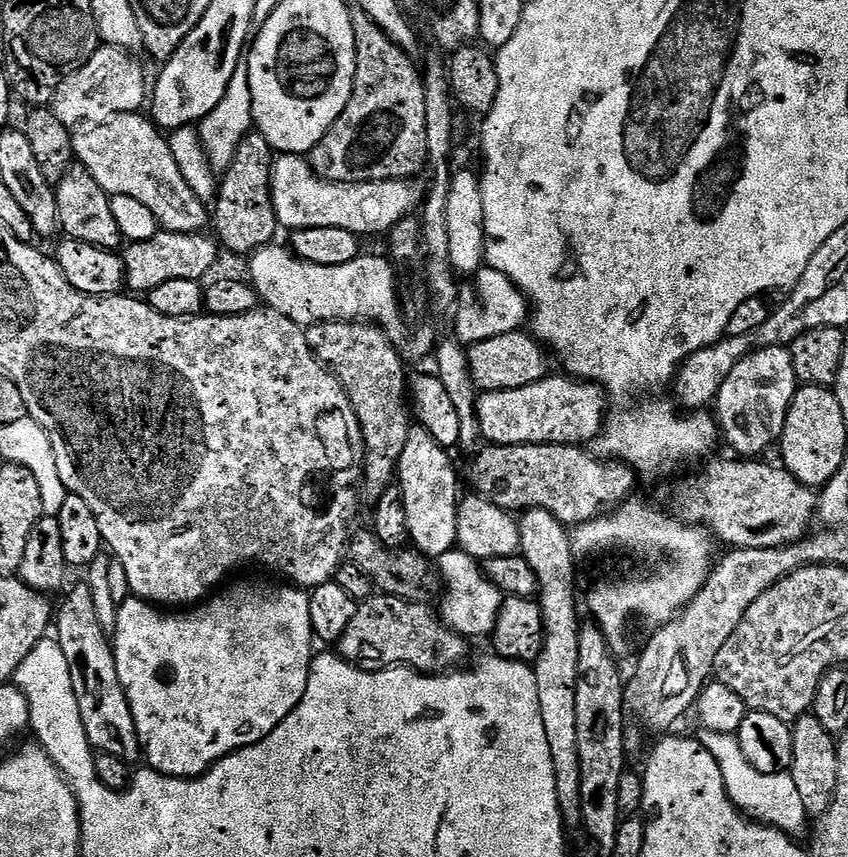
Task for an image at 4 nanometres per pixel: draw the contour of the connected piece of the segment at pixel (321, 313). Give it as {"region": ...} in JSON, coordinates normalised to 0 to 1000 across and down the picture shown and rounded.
{"region":[[[313,287],[296,295],[292,317],[297,321],[295,331],[302,337],[305,349],[315,358],[328,362],[355,380],[368,376],[401,373],[401,364],[406,364],[406,336],[401,336],[401,327],[406,327],[408,307],[400,310],[380,310],[364,303],[356,303],[338,288]]]}

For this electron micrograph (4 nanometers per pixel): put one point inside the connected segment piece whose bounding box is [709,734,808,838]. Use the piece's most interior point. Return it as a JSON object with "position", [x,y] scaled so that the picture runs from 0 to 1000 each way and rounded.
{"position":[913,933]}

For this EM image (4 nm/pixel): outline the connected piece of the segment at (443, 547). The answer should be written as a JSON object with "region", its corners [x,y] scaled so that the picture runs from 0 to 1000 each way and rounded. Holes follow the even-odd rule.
{"region":[[[496,495],[482,498],[480,518],[472,531],[468,541],[468,554],[472,555],[473,576],[476,585],[483,585],[488,590],[500,589],[505,596],[483,595],[480,597],[479,616],[486,628],[485,634],[498,649],[515,653],[521,646],[537,641],[539,628],[539,611],[534,607],[539,599],[542,575],[538,567],[539,558],[535,555],[525,522],[501,501]],[[488,545],[495,546],[495,551],[488,554]],[[517,625],[524,625],[520,630]]]}

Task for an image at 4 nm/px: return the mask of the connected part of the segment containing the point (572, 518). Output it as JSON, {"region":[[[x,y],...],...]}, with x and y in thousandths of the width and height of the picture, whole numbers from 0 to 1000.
{"region":[[[604,518],[604,527],[575,527],[561,546],[561,560],[566,560],[563,575],[572,583],[596,595],[613,593],[642,593],[664,613],[678,614],[709,601],[712,594],[730,589],[745,569],[746,547],[730,539],[702,537],[688,522],[672,518]]]}

